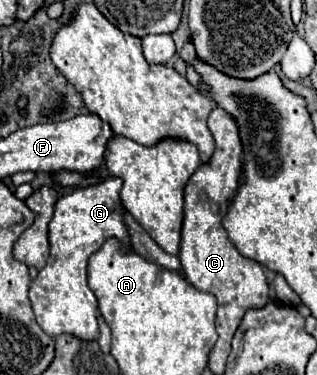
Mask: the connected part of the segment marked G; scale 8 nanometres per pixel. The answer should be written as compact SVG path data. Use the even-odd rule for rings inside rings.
M105 178L93 186L77 188L71 194L61 196L55 202L55 214L49 222L49 246L51 254L47 266L39 270L37 278L31 284L29 300L37 316L39 326L49 336L59 336L69 332L83 340L97 340L97 298L87 286L87 260L93 252L101 248L107 238L119 238L123 248L129 246L127 228L123 224L123 206L119 200L121 180Z

